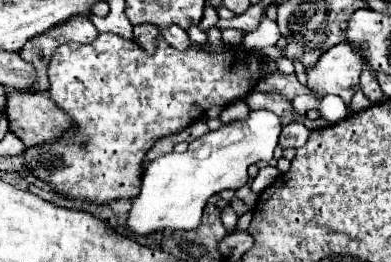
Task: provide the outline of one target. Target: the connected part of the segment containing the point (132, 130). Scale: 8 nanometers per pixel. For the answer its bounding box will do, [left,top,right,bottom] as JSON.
[23,33,263,203]

